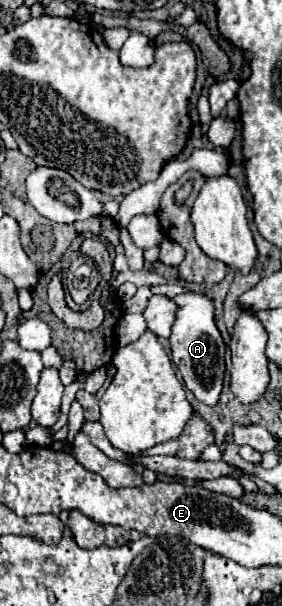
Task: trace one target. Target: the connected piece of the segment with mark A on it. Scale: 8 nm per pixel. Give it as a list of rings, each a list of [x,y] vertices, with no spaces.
[[[192,291],[174,297],[174,301],[180,305],[176,323],[172,327],[170,343],[172,343],[172,355],[174,365],[182,373],[184,385],[194,393],[194,397],[210,407],[218,403],[220,391],[222,391],[222,379],[224,379],[224,341],[222,335],[214,323],[214,307],[212,299],[206,297],[206,293]]]

